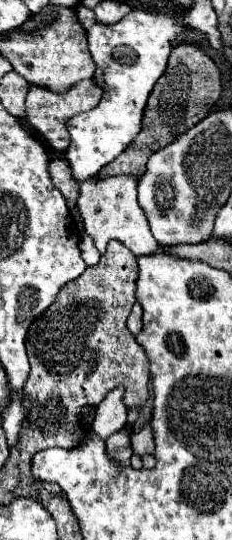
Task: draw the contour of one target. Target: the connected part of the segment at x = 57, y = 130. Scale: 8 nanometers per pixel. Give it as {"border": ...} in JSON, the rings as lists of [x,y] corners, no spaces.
{"border":[[[94,79],[90,81],[80,81],[78,85],[72,85],[66,93],[54,93],[48,89],[42,89],[38,85],[30,85],[30,91],[26,95],[26,113],[24,119],[46,139],[46,143],[56,149],[56,151],[66,151],[70,145],[70,135],[66,131],[66,121],[72,115],[84,113],[94,109],[102,97],[102,89],[96,85]]]}

